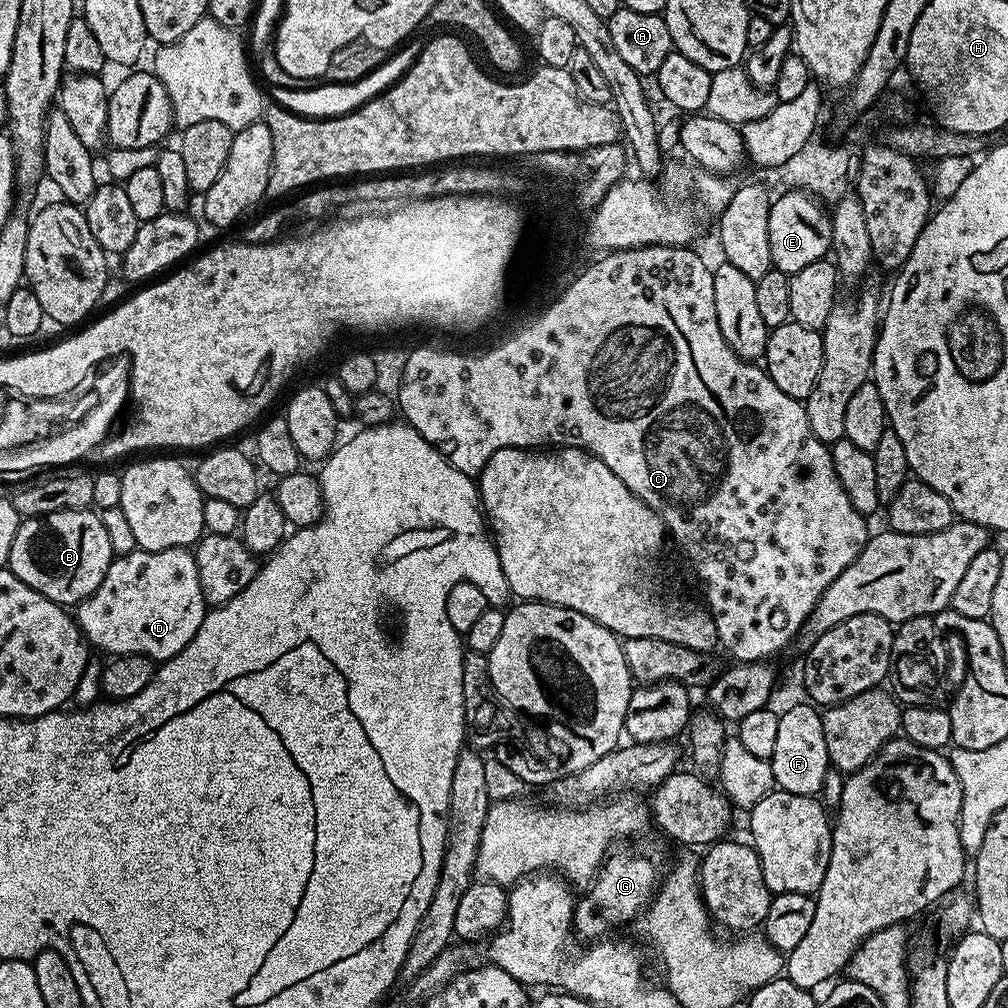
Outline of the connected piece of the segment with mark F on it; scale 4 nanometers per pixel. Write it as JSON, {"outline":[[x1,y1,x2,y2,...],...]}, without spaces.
{"outline":[[803,703,780,712,778,735,771,759,772,773,779,791,816,796,829,767,826,734,822,734,821,713,811,703]]}

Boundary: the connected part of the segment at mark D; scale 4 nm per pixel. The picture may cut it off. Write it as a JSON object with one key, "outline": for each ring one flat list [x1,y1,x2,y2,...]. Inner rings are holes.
{"outline":[[171,548,157,552,135,550,125,556,116,556,106,570,106,578,90,594,75,605,74,615,77,624,84,632,84,639,97,653,113,656,142,654,153,662,163,662,171,656,177,656,198,634,206,615,206,605,202,586,198,582,196,557,188,548]]}

